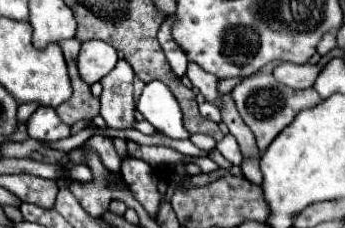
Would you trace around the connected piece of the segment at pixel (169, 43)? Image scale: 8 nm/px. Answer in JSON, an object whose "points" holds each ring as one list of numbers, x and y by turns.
{"points":[[169,16,159,28,159,44,167,56,167,62,173,70,173,74,177,78,183,78,185,70,187,70,187,60,185,60,185,54,181,52,181,48,177,48,177,44,173,44,173,40,169,36,169,24,173,24,173,16]]}

